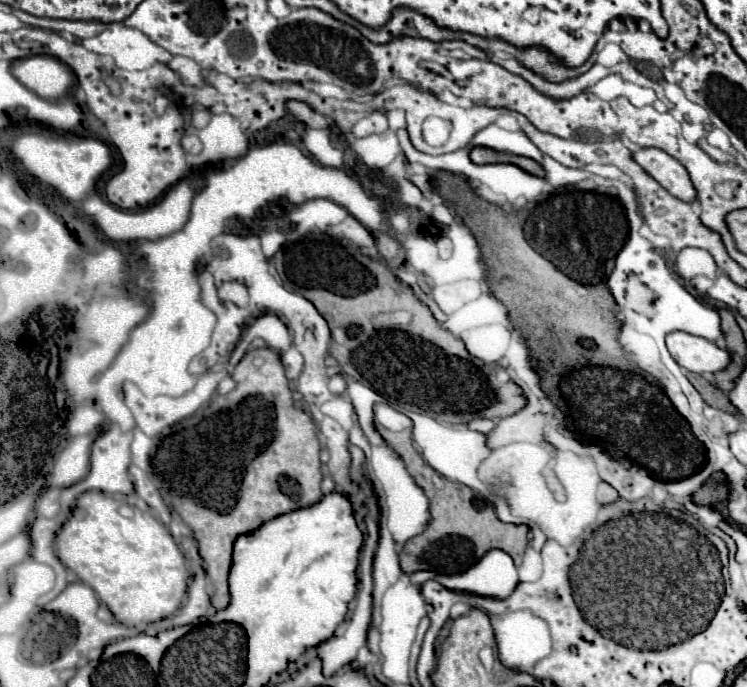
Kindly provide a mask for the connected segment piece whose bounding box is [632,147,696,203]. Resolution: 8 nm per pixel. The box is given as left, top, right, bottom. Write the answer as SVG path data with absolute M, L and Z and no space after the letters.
M642 147L632 151L632 159L652 177L656 179L670 195L692 203L694 201L694 185L690 183L688 171L682 167L680 161L664 153L656 147Z

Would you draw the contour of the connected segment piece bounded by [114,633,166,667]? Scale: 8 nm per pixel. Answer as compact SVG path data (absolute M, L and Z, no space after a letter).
M162 633L158 637L148 637L148 635L136 635L128 637L122 641L114 643L114 655L122 653L134 653L140 659L144 659L150 667L160 667L160 659L166 649L162 649Z

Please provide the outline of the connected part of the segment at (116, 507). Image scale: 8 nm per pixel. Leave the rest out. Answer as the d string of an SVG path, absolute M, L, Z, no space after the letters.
M86 491L78 497L70 519L56 533L56 553L62 565L90 585L112 617L126 627L174 615L188 589L190 571L170 531L152 513L124 507L104 493Z

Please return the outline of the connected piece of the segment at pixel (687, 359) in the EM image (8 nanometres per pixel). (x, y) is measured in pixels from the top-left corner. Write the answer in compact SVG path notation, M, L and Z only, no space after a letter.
M682 331L668 333L666 347L674 361L690 373L716 373L730 363L730 355L726 349L720 349L714 341L686 335Z

